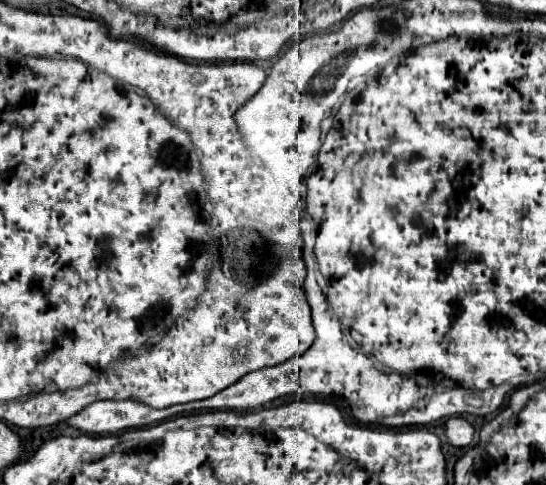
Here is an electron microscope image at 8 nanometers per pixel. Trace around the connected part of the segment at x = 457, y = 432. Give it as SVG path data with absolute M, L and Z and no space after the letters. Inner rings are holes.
M449 418L447 424L445 424L445 434L449 438L449 442L457 448L463 448L463 446L469 446L471 440L473 440L473 434L475 434L475 428L469 420L465 418Z

